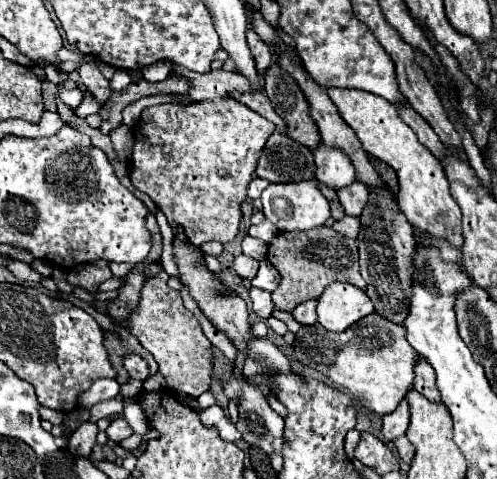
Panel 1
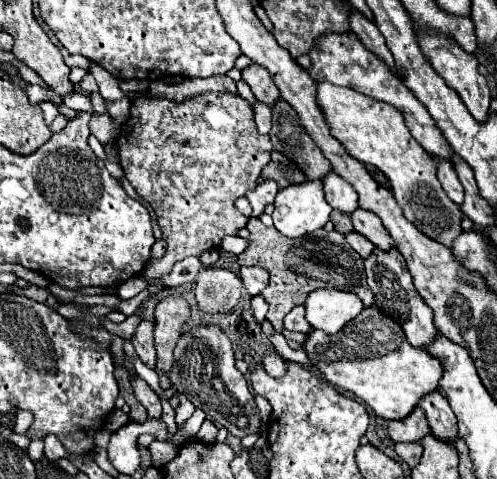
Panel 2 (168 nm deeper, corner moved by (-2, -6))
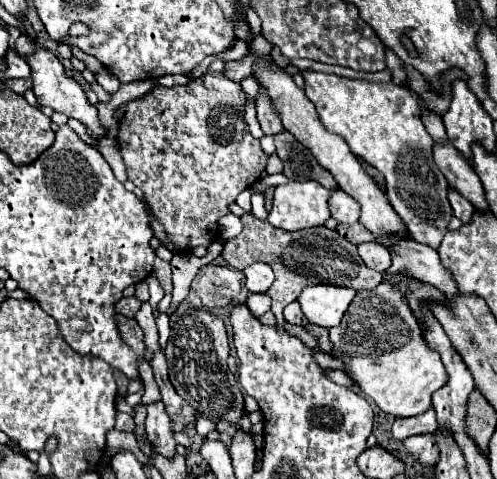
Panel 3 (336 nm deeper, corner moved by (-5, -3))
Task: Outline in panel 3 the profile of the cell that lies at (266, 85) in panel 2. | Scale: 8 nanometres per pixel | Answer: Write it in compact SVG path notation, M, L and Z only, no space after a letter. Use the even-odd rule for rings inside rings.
M263 89L257 91L257 119L259 119L265 135L269 135L269 133L275 135L275 133L283 131L279 113L275 113L275 109L271 109L271 101L267 101L267 97L263 97Z

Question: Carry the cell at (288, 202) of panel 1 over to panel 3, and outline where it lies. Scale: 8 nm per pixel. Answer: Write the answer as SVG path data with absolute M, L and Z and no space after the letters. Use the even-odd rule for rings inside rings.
M317 181L285 183L275 187L275 203L269 223L283 231L299 231L323 225L331 215L327 207L331 191Z

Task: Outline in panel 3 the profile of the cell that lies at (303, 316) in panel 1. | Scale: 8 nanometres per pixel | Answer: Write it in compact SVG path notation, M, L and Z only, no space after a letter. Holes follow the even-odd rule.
M297 301L289 303L289 305L285 307L283 315L285 315L285 321L287 321L287 323L301 325L301 327L305 327L305 325L307 325L307 319L305 319L305 315L303 315L303 311L301 311L301 305L299 305Z

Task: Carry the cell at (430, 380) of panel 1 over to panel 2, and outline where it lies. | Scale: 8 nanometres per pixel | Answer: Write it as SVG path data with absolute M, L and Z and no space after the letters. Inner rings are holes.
M432 392L420 400L420 406L426 412L428 424L432 428L432 436L436 436L442 442L454 444L454 440L458 436L458 426L456 426L456 416L454 416L448 400L442 394Z

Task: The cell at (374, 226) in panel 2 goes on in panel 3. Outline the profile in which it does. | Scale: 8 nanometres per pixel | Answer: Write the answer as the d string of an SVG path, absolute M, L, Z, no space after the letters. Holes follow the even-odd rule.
M415 239L396 240L391 250L392 264L387 271L396 273L399 269L407 269L413 277L427 281L427 285L435 285L441 293L447 297L453 297L457 293L457 285L453 281L453 275L449 269L445 269L439 261L439 255L435 249L417 243Z

